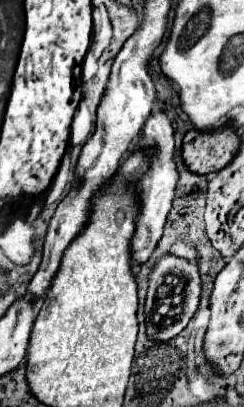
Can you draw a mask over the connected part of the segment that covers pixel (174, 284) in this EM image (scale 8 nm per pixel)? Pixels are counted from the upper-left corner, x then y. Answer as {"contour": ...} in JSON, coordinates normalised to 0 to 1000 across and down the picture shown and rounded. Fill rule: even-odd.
{"contour":[[[709,624],[660,629],[611,673],[611,708],[594,732],[602,830],[627,840],[684,840],[717,830],[807,767],[816,727],[824,727],[824,673],[816,673],[807,644],[783,644],[766,634],[734,634]],[[643,776],[660,781],[660,791],[627,786]]]}

